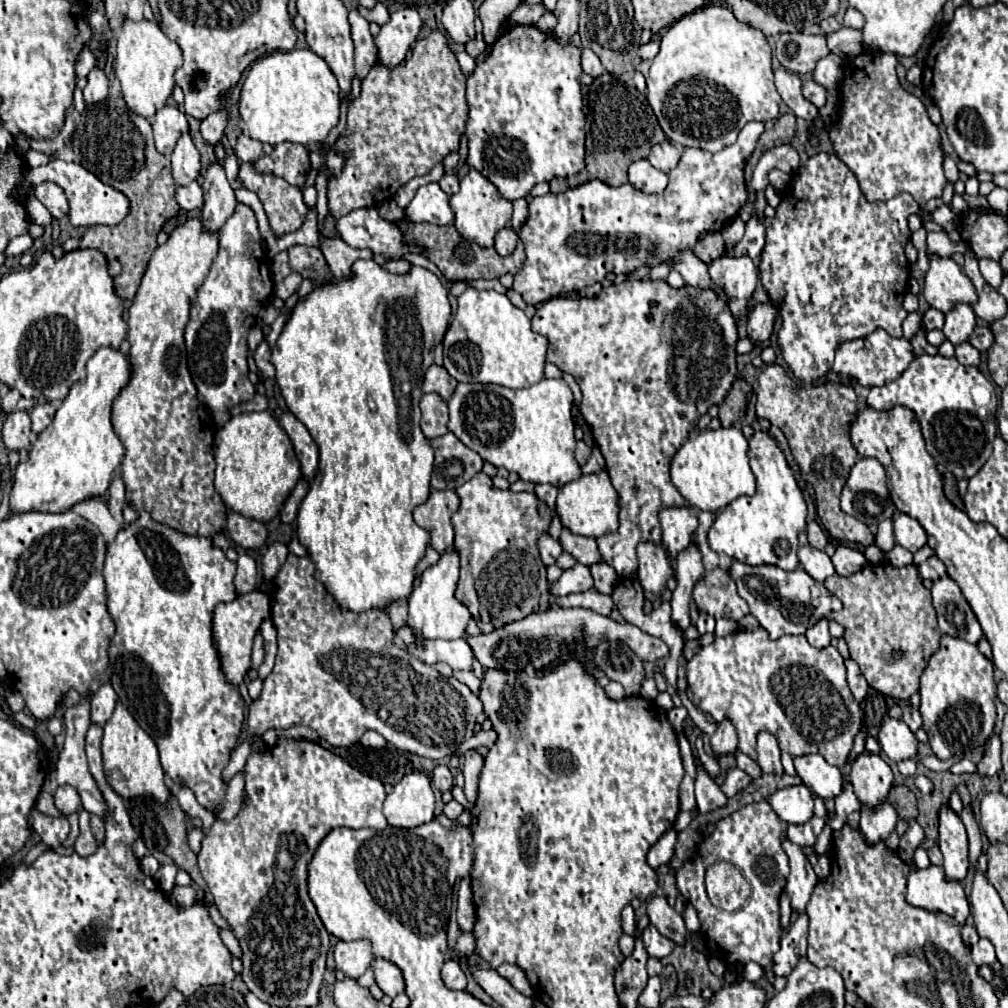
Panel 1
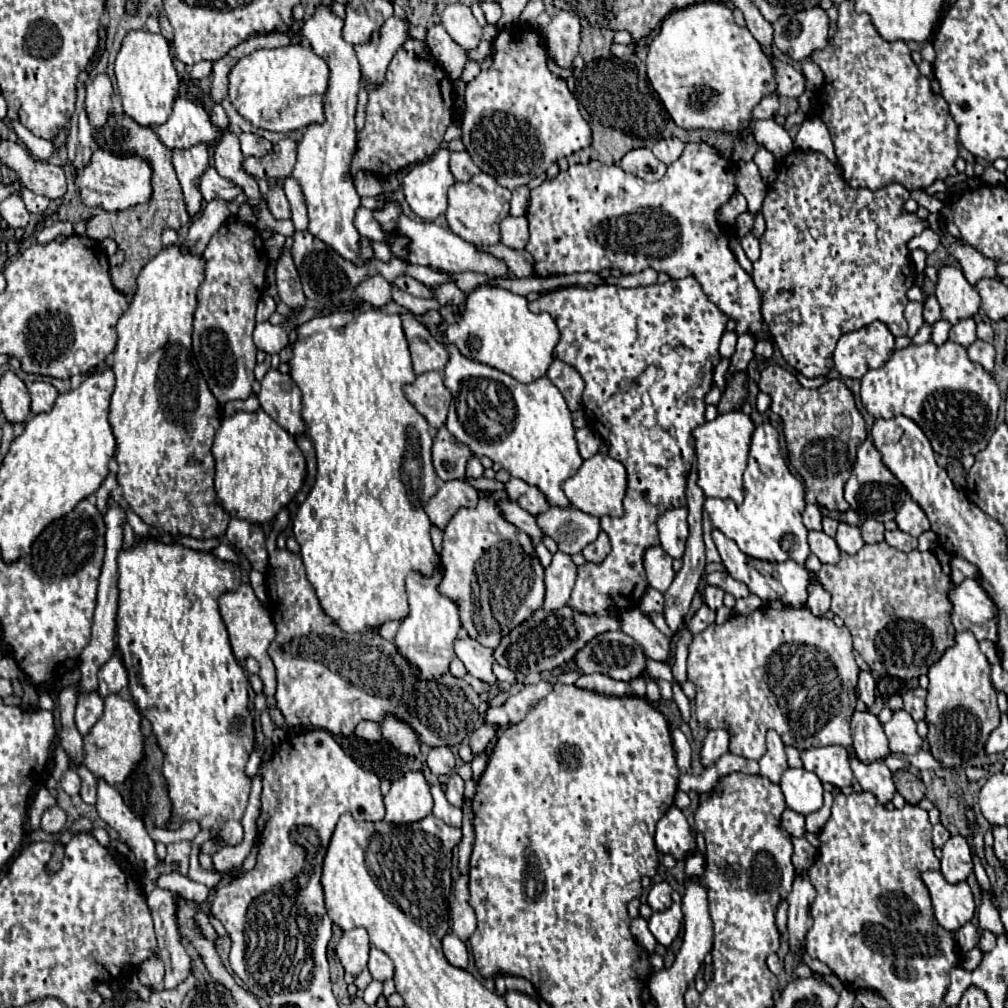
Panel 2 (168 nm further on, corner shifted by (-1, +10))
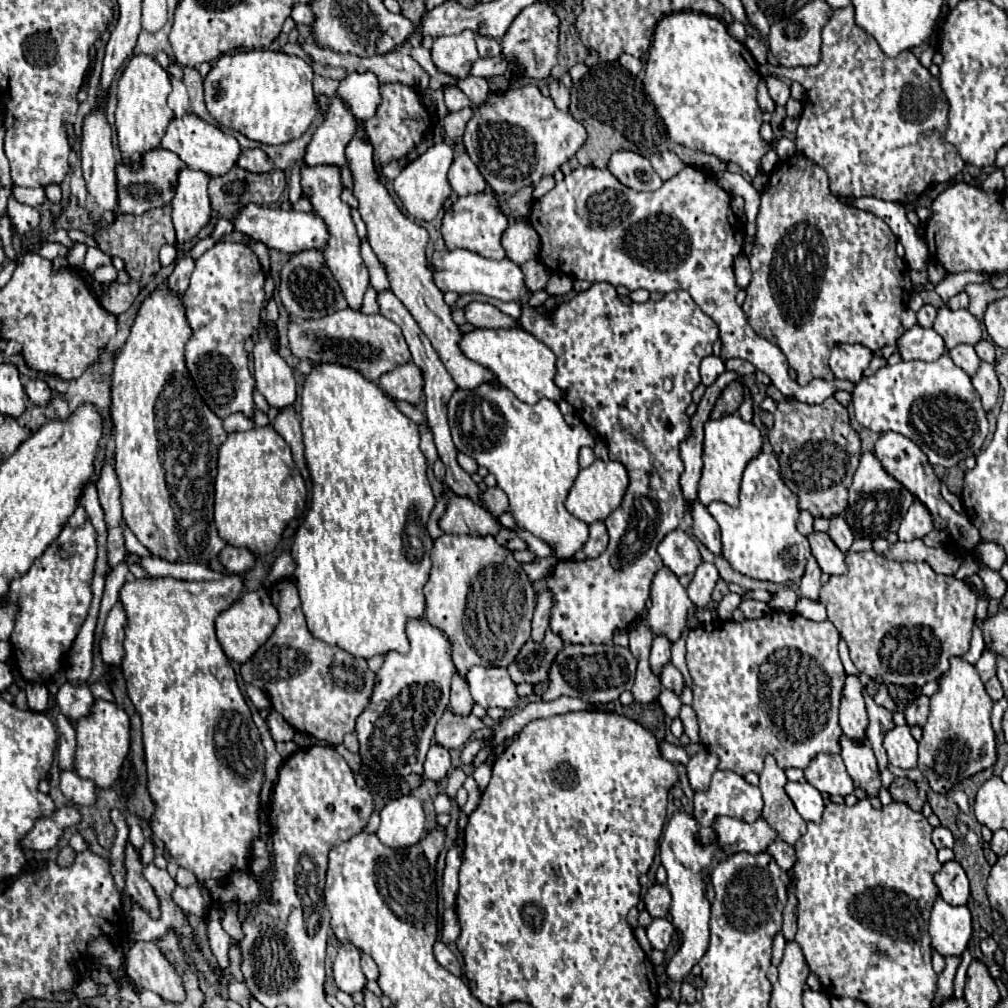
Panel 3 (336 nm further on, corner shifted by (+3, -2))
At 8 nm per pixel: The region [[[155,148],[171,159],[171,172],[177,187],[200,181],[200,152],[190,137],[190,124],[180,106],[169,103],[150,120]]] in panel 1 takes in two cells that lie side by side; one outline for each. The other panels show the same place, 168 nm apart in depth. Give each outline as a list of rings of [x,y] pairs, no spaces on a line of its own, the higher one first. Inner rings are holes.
[[[169,103],[156,112],[150,121],[156,150],[170,158],[177,140],[190,130],[185,111]]]
[[[189,132],[182,134],[170,157],[172,177],[177,187],[200,181],[201,178],[201,156],[197,146],[194,146],[192,141]]]

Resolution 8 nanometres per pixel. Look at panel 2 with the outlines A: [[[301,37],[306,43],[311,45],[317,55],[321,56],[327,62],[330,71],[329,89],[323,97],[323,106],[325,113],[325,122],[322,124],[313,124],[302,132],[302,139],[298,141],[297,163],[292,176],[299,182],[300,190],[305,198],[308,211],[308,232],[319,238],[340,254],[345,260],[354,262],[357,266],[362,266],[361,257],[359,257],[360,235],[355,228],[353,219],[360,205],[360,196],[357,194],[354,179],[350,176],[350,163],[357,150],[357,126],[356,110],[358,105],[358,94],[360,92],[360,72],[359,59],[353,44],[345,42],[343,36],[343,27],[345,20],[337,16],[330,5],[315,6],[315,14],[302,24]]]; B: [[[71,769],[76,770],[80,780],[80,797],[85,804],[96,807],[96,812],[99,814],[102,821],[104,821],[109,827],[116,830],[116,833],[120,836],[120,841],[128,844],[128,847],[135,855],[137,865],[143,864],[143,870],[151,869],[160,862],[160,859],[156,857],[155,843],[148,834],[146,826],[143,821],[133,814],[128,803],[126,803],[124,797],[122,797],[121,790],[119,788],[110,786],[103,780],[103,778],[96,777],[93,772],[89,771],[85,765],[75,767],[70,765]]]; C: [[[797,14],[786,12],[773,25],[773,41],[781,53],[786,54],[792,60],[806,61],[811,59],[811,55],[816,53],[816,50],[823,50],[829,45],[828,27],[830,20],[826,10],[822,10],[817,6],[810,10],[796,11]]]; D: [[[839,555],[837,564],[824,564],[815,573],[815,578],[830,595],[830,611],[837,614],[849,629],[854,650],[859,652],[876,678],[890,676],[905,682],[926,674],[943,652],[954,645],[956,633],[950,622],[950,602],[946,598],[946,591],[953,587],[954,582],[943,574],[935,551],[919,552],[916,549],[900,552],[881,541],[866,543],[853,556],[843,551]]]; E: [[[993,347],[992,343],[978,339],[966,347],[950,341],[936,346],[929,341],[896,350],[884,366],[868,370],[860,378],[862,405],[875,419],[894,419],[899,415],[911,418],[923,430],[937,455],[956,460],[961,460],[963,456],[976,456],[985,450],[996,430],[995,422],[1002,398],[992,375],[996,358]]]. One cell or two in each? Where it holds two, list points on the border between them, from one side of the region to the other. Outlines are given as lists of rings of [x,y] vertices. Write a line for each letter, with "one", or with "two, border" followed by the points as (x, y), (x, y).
A: one
B: two, border (96, 777), (95, 802), (93, 805)
C: one
D: one
E: two, border (966, 347), (968, 357), (980, 363), (991, 373)

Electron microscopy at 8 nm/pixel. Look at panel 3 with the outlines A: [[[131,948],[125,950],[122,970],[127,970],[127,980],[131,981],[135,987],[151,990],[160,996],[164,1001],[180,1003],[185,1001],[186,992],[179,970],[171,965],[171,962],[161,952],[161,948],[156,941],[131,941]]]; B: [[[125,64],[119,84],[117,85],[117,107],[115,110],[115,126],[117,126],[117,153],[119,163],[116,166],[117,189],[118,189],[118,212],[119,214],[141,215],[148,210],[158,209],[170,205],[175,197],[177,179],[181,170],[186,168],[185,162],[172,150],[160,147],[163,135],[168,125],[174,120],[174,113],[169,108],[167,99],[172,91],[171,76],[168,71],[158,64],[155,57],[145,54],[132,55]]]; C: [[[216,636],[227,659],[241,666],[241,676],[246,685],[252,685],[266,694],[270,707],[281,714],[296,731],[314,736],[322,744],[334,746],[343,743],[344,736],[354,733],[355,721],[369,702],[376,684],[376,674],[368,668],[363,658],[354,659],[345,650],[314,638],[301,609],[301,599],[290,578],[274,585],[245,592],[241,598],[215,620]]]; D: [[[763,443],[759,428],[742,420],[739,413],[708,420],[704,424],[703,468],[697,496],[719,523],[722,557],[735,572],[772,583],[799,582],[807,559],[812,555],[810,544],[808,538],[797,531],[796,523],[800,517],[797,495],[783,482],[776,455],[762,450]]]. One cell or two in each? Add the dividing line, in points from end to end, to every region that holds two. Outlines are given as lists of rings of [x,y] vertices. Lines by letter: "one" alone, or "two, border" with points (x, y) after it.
A: one
B: two, border (159, 147), (147, 151), (142, 156), (138, 169), (119, 162)
C: two, border (269, 588), (271, 603), (279, 616), (278, 621), (264, 644), (240, 664)
D: two, border (762, 451), (744, 467), (739, 500), (735, 506), (720, 500), (706, 505)

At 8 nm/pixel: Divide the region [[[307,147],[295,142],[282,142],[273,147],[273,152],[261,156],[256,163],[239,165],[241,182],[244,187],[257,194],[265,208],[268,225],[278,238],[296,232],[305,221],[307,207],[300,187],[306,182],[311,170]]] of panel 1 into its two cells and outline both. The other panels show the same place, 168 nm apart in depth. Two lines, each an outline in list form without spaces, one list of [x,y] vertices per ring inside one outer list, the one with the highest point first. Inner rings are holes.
[[[282,142],[273,147],[273,152],[253,163],[254,168],[260,174],[280,177],[292,186],[301,187],[311,170],[307,147],[295,142]]]
[[[249,163],[239,165],[239,177],[244,187],[257,194],[275,236],[282,238],[302,227],[307,207],[300,187],[292,186],[280,177],[260,174]]]

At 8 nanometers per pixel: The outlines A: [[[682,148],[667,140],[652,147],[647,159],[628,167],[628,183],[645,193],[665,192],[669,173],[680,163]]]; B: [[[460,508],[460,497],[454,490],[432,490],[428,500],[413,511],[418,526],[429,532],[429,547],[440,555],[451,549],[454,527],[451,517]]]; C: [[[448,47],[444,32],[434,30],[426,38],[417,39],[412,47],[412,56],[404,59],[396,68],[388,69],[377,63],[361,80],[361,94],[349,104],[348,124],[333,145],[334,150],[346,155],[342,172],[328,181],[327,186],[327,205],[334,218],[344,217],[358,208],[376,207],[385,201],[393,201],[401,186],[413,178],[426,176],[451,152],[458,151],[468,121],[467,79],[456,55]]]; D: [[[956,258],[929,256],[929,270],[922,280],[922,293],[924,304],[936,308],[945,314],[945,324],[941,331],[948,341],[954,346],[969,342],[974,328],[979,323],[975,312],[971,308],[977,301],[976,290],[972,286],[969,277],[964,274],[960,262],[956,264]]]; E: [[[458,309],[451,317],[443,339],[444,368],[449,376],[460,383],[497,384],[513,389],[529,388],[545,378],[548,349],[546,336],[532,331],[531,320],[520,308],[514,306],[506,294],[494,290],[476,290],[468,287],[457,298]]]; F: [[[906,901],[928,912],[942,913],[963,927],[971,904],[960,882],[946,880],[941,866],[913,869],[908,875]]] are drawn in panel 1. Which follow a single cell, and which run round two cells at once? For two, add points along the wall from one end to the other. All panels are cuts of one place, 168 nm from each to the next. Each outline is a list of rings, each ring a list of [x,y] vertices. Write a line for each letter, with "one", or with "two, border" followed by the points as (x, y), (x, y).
A: two, border (646, 159), (657, 169), (668, 175)
B: one
C: one
D: two, border (970, 307), (965, 303), (957, 303), (945, 314)
E: one
F: one

